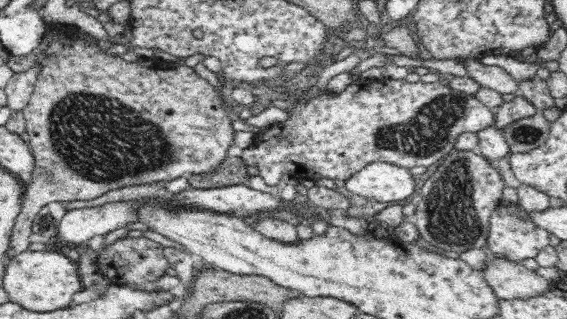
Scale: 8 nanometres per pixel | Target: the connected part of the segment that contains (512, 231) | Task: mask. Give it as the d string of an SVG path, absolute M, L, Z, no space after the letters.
M519 202L513 204L502 203L492 212L488 243L489 250L494 256L504 256L519 263L523 258L535 258L542 249L545 249L549 245L550 234L545 229L539 228L537 225L521 219L521 217L517 217L512 212L512 206L521 207Z

